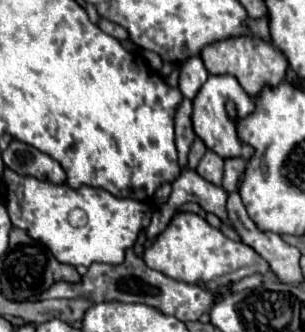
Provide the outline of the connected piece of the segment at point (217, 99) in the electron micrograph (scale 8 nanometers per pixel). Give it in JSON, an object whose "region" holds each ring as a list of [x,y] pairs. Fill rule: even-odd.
{"region":[[[209,74],[201,92],[193,100],[193,128],[195,128],[195,134],[207,144],[207,148],[213,150],[215,154],[219,154],[221,158],[239,156],[243,160],[249,160],[255,150],[249,144],[243,144],[243,140],[239,140],[237,120],[251,116],[251,112],[255,112],[255,102],[251,96],[245,94],[245,90],[239,86],[239,82],[233,76],[211,76]],[[227,100],[231,100],[235,104],[237,118],[229,118],[227,108],[225,108]]]}

